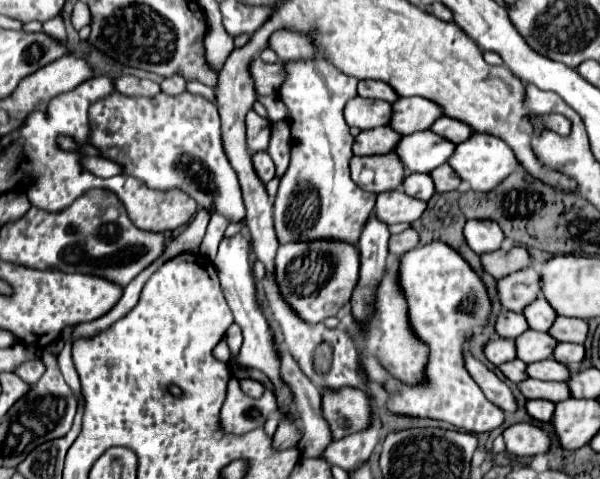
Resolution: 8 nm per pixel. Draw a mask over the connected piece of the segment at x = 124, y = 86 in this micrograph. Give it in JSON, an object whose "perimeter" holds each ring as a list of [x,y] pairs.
{"perimeter":[[[119,76],[113,80],[113,86],[125,96],[155,96],[161,92],[159,84],[151,80],[139,80],[135,76]]]}

